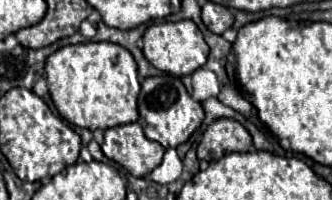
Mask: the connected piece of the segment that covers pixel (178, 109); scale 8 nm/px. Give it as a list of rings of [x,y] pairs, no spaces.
[[[153,76],[145,78],[139,94],[139,122],[149,140],[159,142],[163,148],[169,144],[175,148],[189,140],[189,136],[201,126],[205,114],[199,102],[195,102],[177,76]]]

